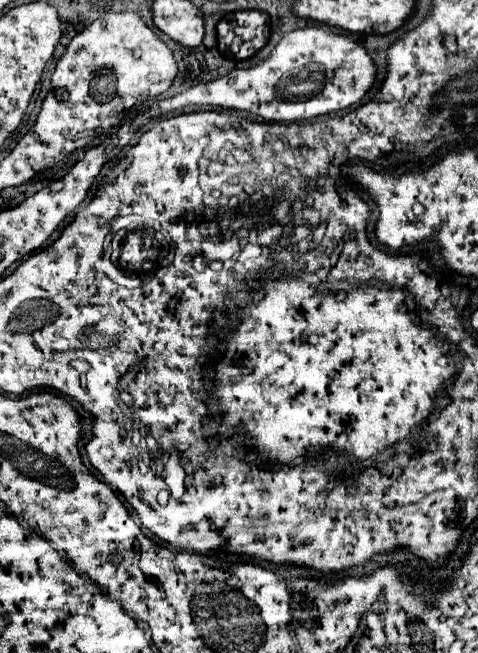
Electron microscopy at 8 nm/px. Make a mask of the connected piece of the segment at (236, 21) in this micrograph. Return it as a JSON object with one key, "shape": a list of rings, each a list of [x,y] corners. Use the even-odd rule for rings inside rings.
{"shape":[[[244,10],[226,14],[218,24],[220,54],[232,60],[248,60],[266,46],[270,38],[270,16]]]}

